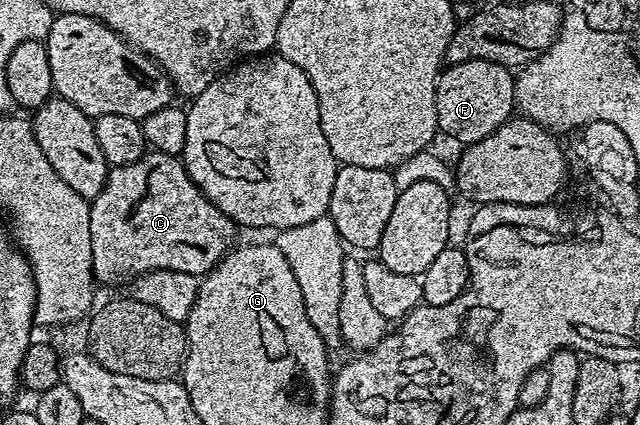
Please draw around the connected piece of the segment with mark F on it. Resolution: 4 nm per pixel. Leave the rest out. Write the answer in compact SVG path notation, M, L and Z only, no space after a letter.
M471 59L470 61L462 61L461 63L454 63L445 66L441 70L440 77L436 81L436 108L438 109L438 128L441 132L444 131L452 139L457 139L460 145L467 145L469 143L477 143L482 141L482 137L490 137L490 133L497 131L501 125L513 118L514 108L516 107L516 81L513 72L509 68L498 65L494 61L484 61L482 59Z

